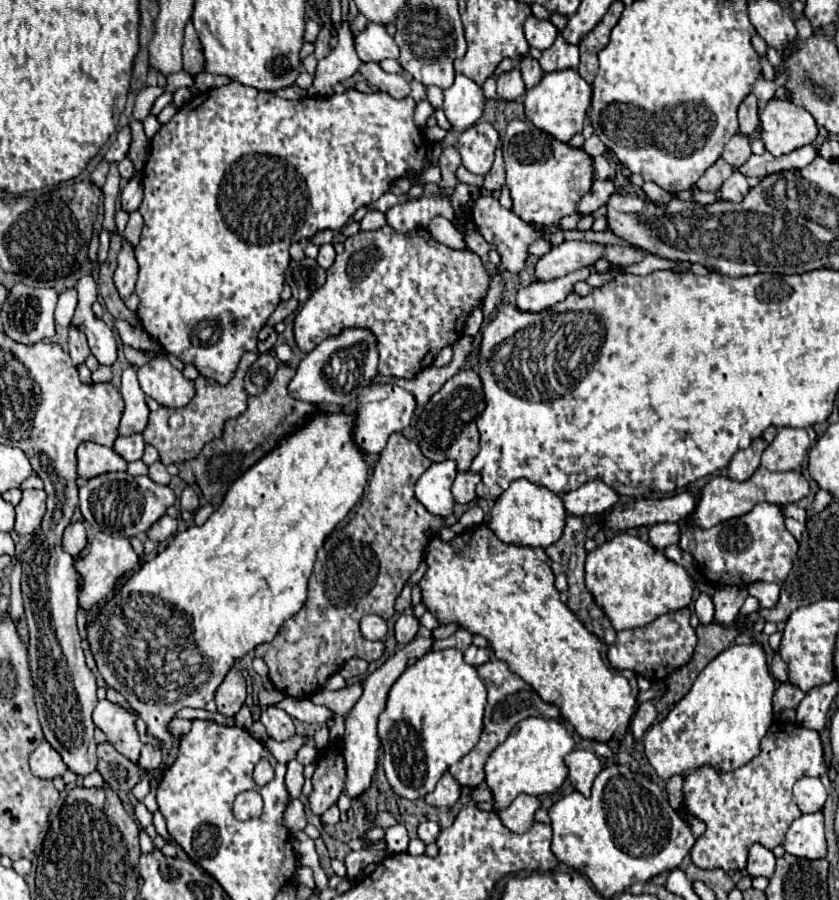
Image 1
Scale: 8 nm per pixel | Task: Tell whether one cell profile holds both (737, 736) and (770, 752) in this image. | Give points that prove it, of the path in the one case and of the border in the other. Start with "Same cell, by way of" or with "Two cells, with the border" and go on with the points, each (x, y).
Two cells, with the border (724, 774), (747, 765), (747, 763), (750, 763), (759, 755), (763, 737), (767, 734), (774, 720), (778, 719)

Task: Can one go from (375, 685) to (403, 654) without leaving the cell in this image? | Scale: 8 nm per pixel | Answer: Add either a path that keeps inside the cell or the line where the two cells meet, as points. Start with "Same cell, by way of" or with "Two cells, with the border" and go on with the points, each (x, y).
Same cell, by way of (377, 682)

